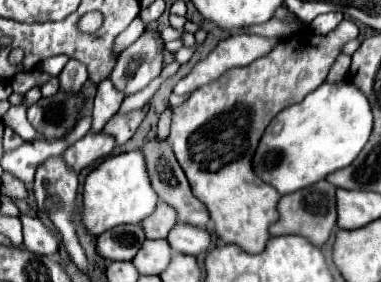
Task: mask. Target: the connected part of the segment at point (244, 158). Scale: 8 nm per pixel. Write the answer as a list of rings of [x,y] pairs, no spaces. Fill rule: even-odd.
[[[343,20],[333,32],[329,34],[313,34],[311,30],[301,30],[293,34],[291,38],[281,40],[273,46],[273,50],[255,62],[251,62],[245,68],[233,68],[223,76],[223,80],[217,80],[215,84],[207,84],[199,90],[195,90],[181,106],[171,108],[171,136],[169,142],[173,146],[173,152],[185,170],[193,194],[209,208],[211,220],[215,222],[215,230],[219,238],[225,244],[237,244],[245,252],[259,254],[267,246],[267,240],[271,238],[269,226],[279,220],[277,204],[281,200],[281,194],[275,192],[271,184],[265,184],[259,180],[259,176],[253,170],[253,156],[255,148],[269,126],[269,122],[287,106],[301,102],[307,94],[311,94],[315,88],[319,88],[333,62],[341,54],[343,46],[349,40],[355,40],[359,36],[359,28],[353,20]]]

